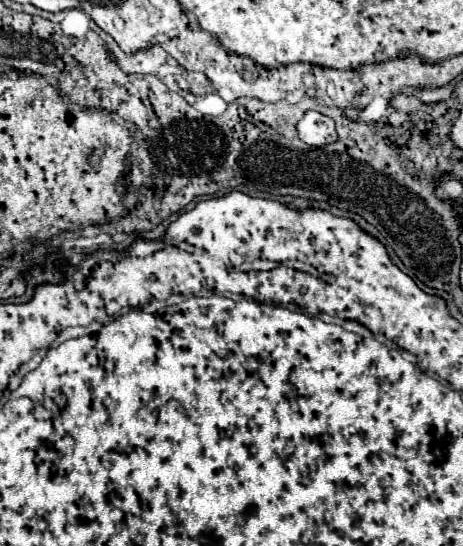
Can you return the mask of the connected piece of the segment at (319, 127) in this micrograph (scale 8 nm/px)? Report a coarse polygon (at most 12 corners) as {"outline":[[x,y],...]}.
{"outline":[[308,110],[298,136],[308,146],[336,142],[334,120]]}

